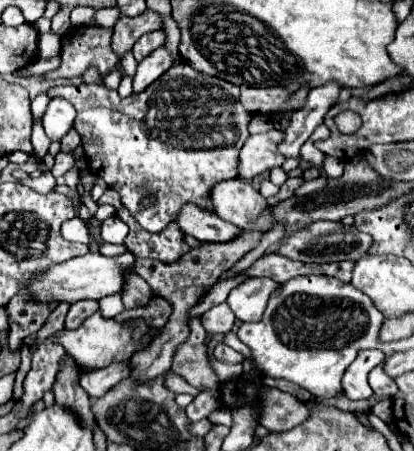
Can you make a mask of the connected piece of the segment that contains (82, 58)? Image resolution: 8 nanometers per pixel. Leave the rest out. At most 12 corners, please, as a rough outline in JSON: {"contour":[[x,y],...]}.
{"contour":[[73,28],[61,66],[47,78],[75,78],[89,66],[105,76],[119,64],[111,28]]}

